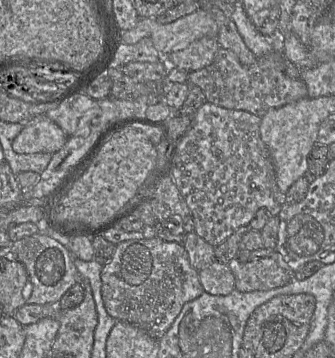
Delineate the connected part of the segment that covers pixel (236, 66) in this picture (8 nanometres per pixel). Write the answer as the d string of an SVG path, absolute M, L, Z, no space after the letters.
M220 47L210 65L189 72L187 83L200 87L208 103L262 117L273 109L308 97L307 85L300 78L300 71L281 49L274 49L256 58L254 64L246 66L240 63L234 52Z

